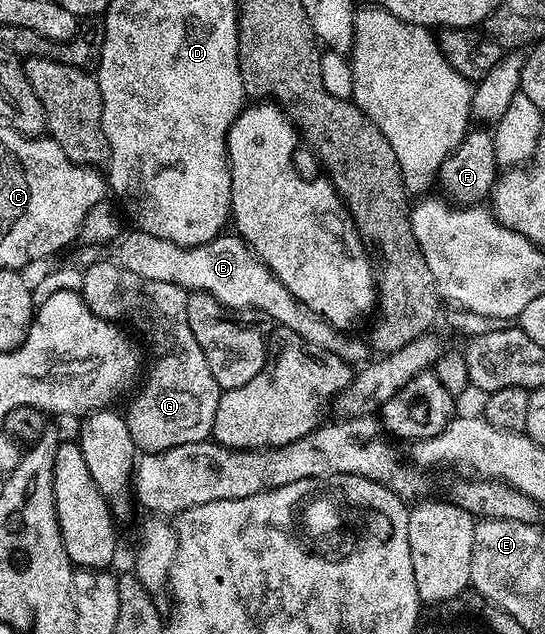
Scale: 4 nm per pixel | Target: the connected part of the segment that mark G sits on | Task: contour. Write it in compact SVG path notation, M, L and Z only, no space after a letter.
M101 258L83 268L81 289L83 301L89 306L89 310L93 310L93 314L97 314L103 320L112 322L132 320L143 331L144 338L149 343L155 344L155 361L151 364L151 373L148 376L146 373L145 383L138 389L139 397L132 402L131 409L126 409L125 412L129 434L133 438L136 449L143 454L164 452L173 446L185 446L207 440L211 436L221 389L213 378L213 370L209 370L209 362L205 362L205 354L201 346L197 346L197 338L193 338L193 330L189 330L188 293L178 288L176 284L153 282L149 278L141 278L119 267L110 259L107 260Z

